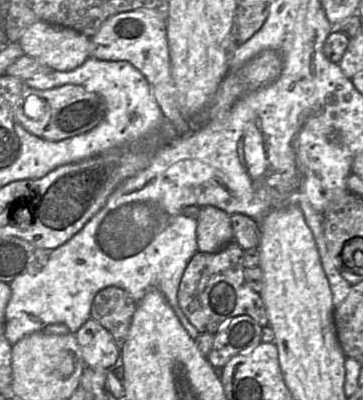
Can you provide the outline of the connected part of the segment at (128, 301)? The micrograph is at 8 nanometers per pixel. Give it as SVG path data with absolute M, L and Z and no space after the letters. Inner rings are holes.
M109 286L100 290L91 306L91 317L114 337L119 350L127 341L137 302L122 288Z

